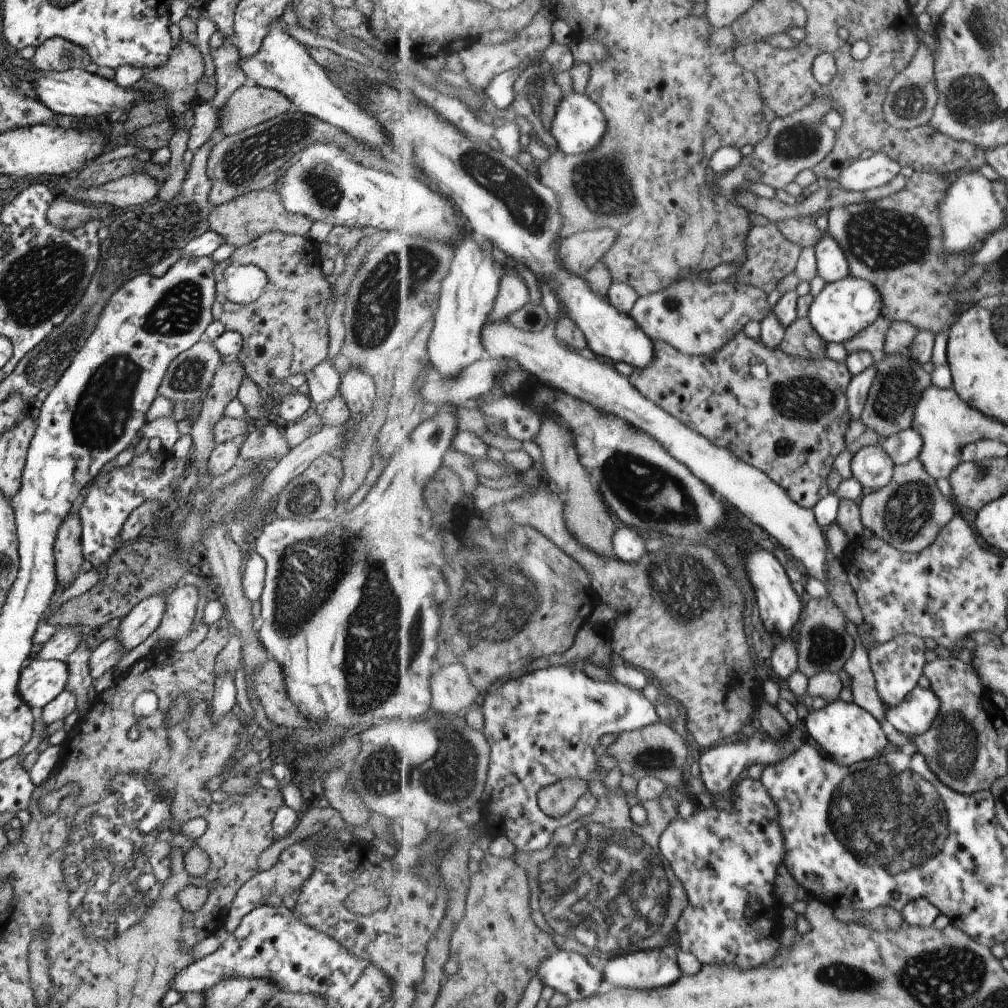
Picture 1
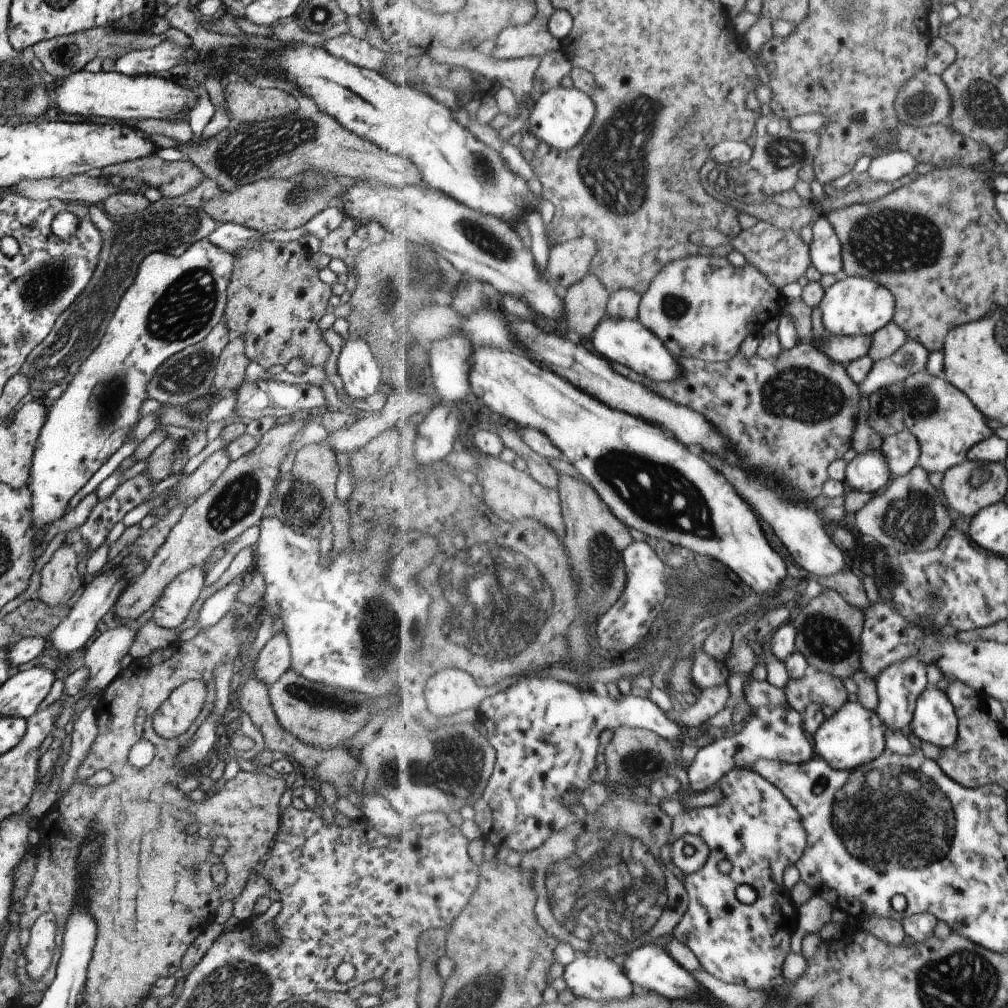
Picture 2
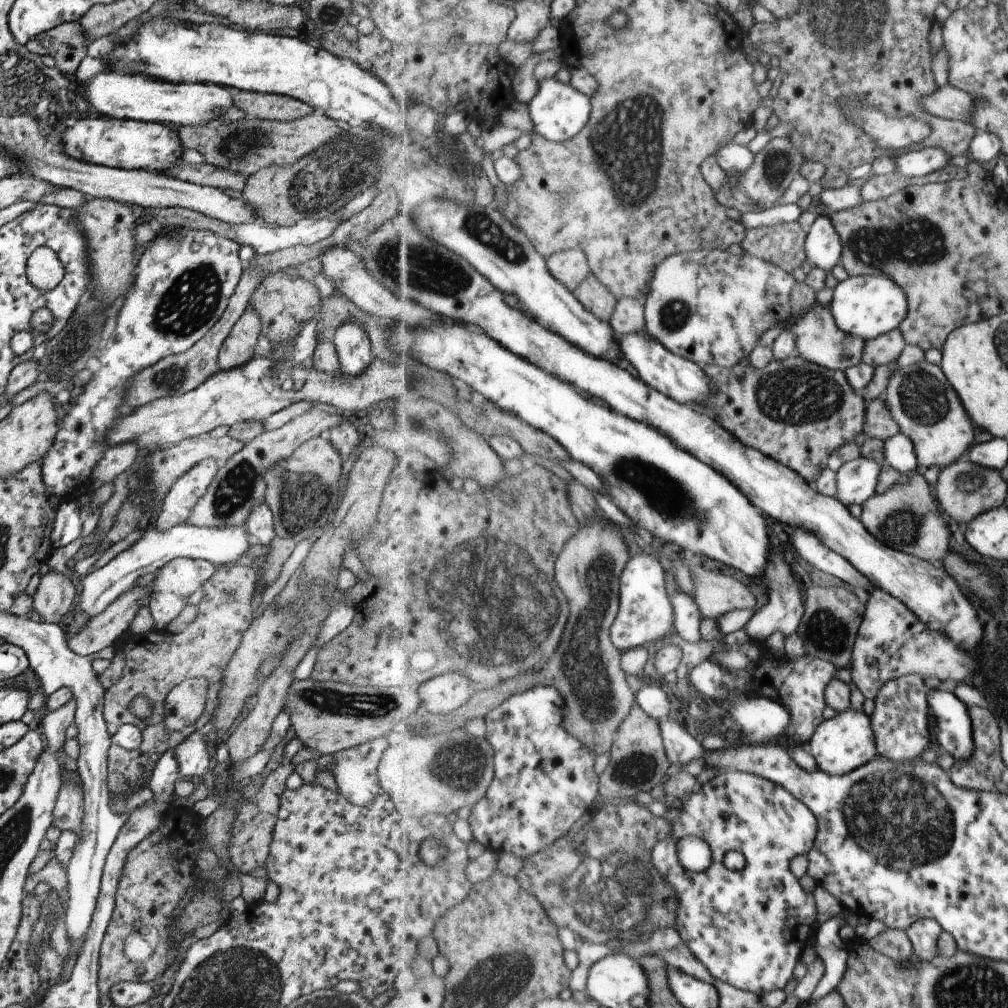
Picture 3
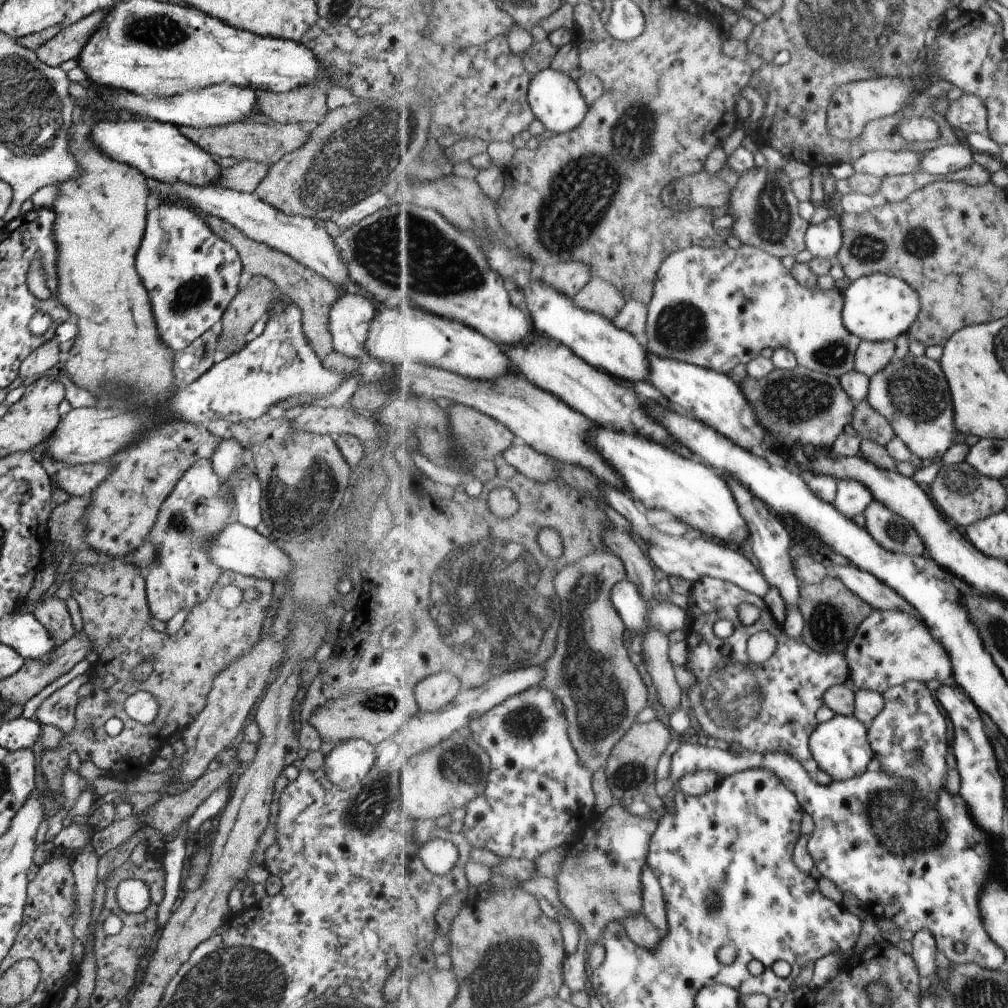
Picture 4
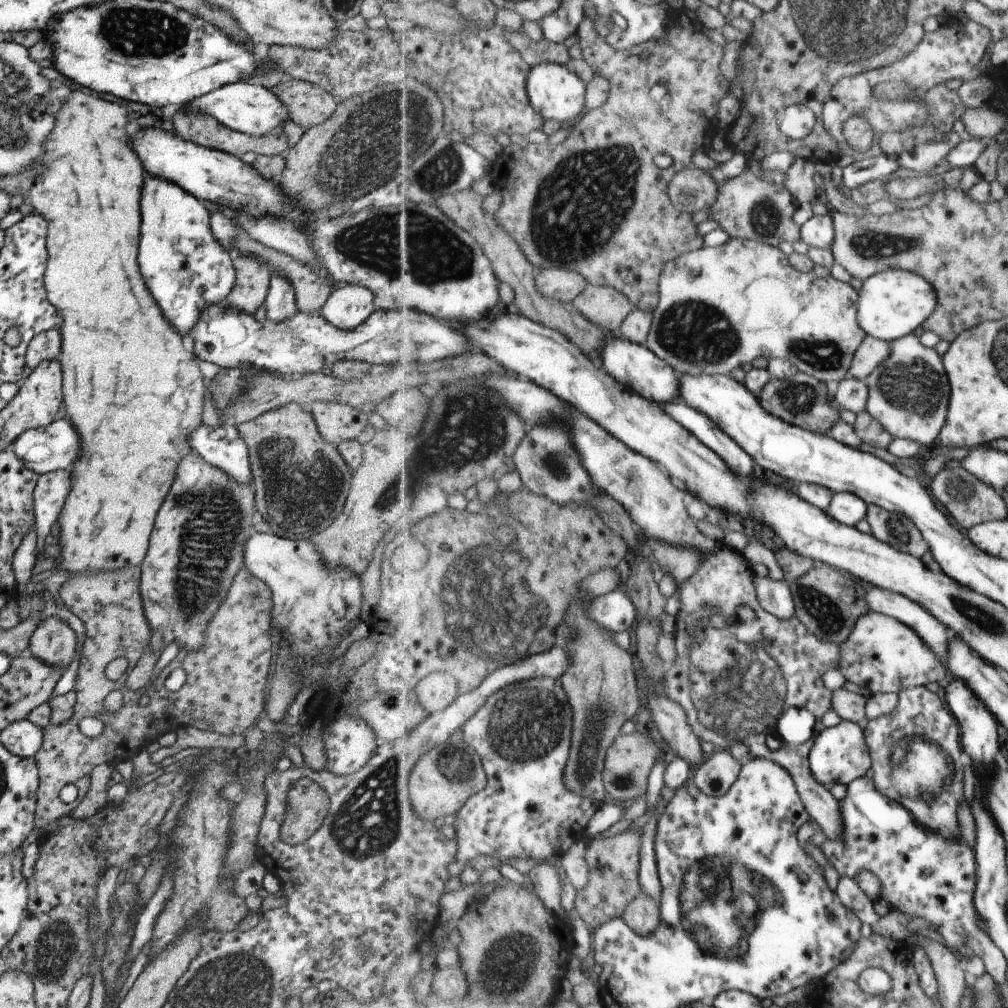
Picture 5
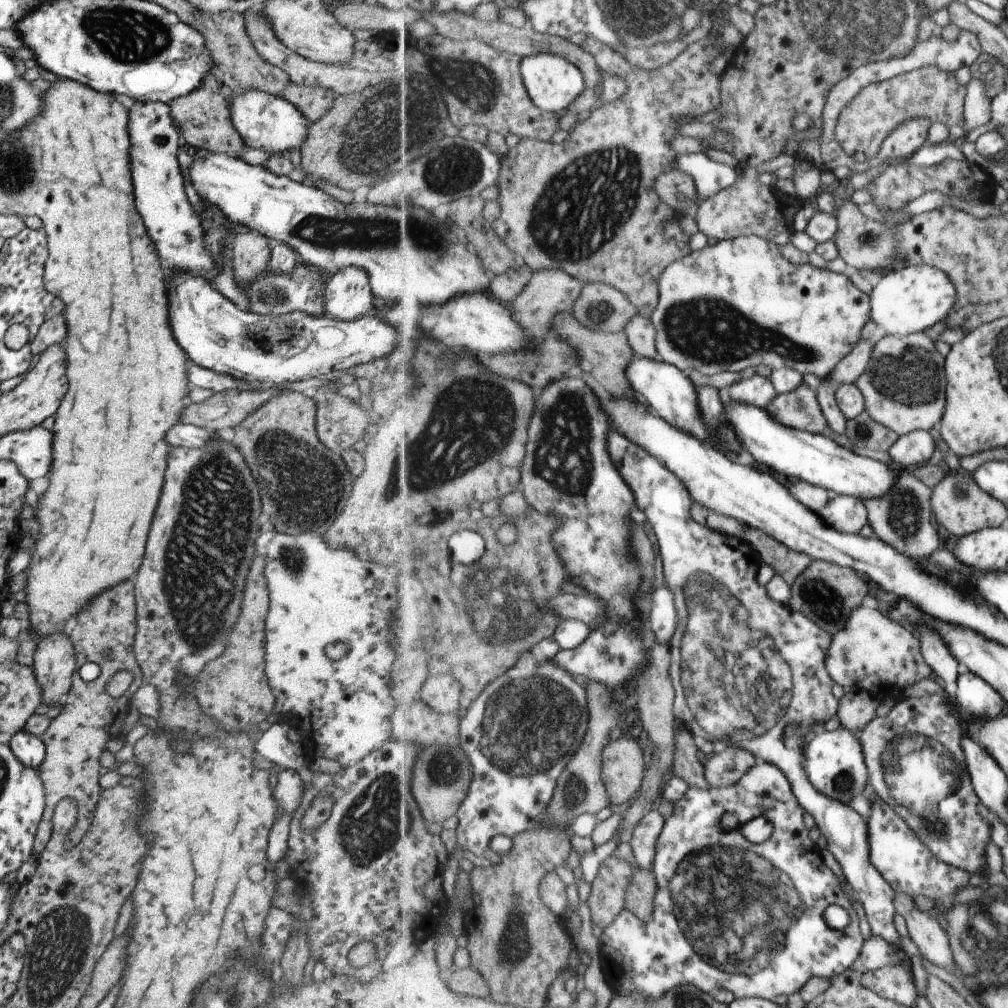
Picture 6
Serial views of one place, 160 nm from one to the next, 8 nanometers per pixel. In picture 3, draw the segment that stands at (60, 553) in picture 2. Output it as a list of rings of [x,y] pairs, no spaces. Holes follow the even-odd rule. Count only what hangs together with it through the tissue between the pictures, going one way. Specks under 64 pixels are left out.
[[[52,570],[43,576],[32,598],[33,615],[58,625],[76,598],[76,587],[66,576]]]

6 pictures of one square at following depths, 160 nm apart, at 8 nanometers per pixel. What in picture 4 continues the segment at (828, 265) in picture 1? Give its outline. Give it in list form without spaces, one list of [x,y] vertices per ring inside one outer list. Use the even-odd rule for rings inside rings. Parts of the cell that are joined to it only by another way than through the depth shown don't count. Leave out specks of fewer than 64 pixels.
[[[830,217],[821,223],[814,223],[807,234],[807,246],[816,257],[838,259],[844,246],[841,219]]]

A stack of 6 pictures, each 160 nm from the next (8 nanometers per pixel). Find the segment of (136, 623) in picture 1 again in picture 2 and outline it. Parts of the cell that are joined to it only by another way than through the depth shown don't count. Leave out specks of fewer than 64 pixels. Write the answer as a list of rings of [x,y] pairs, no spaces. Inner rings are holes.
[[[125,624],[100,634],[84,654],[84,664],[89,670],[89,677],[76,702],[83,695],[103,691],[122,671],[120,663],[128,654],[136,639],[138,630],[127,628]]]

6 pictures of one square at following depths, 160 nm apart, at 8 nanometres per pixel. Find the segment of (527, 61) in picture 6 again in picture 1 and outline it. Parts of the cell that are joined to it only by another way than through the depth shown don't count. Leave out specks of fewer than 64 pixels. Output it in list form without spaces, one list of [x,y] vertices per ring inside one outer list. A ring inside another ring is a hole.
[[[575,90],[572,94],[566,96],[560,108],[558,108],[552,134],[558,140],[559,150],[569,155],[579,155],[588,153],[601,145],[604,137],[607,136],[608,125],[607,114],[604,112],[603,107],[590,95]]]

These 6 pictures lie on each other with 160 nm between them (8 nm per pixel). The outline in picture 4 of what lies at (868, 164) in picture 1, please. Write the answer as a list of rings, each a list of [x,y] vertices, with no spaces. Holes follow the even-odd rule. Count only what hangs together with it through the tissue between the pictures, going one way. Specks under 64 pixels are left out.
[[[966,141],[939,146],[926,152],[923,170],[932,174],[950,174],[974,164],[974,153]]]

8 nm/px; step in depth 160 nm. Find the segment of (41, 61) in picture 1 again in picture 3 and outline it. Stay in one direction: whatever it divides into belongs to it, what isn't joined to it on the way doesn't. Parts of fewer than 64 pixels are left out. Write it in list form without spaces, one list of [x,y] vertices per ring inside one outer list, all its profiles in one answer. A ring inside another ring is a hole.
[[[78,21],[63,22],[54,28],[41,32],[25,46],[37,56],[53,56],[59,60],[59,67],[66,74],[74,74],[78,65],[86,58],[90,40],[84,36]]]

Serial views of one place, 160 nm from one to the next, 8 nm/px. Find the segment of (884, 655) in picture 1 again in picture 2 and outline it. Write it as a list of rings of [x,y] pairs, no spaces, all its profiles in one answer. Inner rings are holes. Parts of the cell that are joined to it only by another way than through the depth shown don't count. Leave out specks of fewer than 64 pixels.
[[[911,657],[910,661],[896,663],[886,669],[877,680],[879,686],[879,701],[877,713],[885,722],[887,729],[909,732],[910,726],[915,722],[917,707],[920,697],[928,690],[928,665]]]

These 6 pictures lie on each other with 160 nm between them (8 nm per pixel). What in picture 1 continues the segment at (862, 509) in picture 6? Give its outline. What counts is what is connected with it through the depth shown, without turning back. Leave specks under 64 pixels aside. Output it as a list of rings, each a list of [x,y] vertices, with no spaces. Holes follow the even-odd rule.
[[[882,444],[863,448],[852,459],[854,478],[858,479],[866,491],[884,488],[895,477],[896,463]]]

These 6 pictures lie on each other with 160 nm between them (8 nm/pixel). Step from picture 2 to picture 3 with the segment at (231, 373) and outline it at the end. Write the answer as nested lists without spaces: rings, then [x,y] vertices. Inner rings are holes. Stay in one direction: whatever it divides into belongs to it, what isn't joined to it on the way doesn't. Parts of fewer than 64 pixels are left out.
[[[248,305],[230,332],[223,340],[218,353],[220,371],[242,366],[254,356],[254,346],[261,334],[261,320],[258,311],[252,305]]]

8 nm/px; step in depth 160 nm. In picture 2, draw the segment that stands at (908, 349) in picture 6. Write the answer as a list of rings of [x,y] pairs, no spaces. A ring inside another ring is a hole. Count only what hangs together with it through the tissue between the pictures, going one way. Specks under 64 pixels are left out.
[[[926,369],[910,377],[904,386],[907,388],[907,399],[903,406],[905,422],[923,446],[920,466],[929,473],[947,473],[966,462],[976,445],[995,435],[996,425],[990,422],[968,394],[946,377],[932,374]]]

